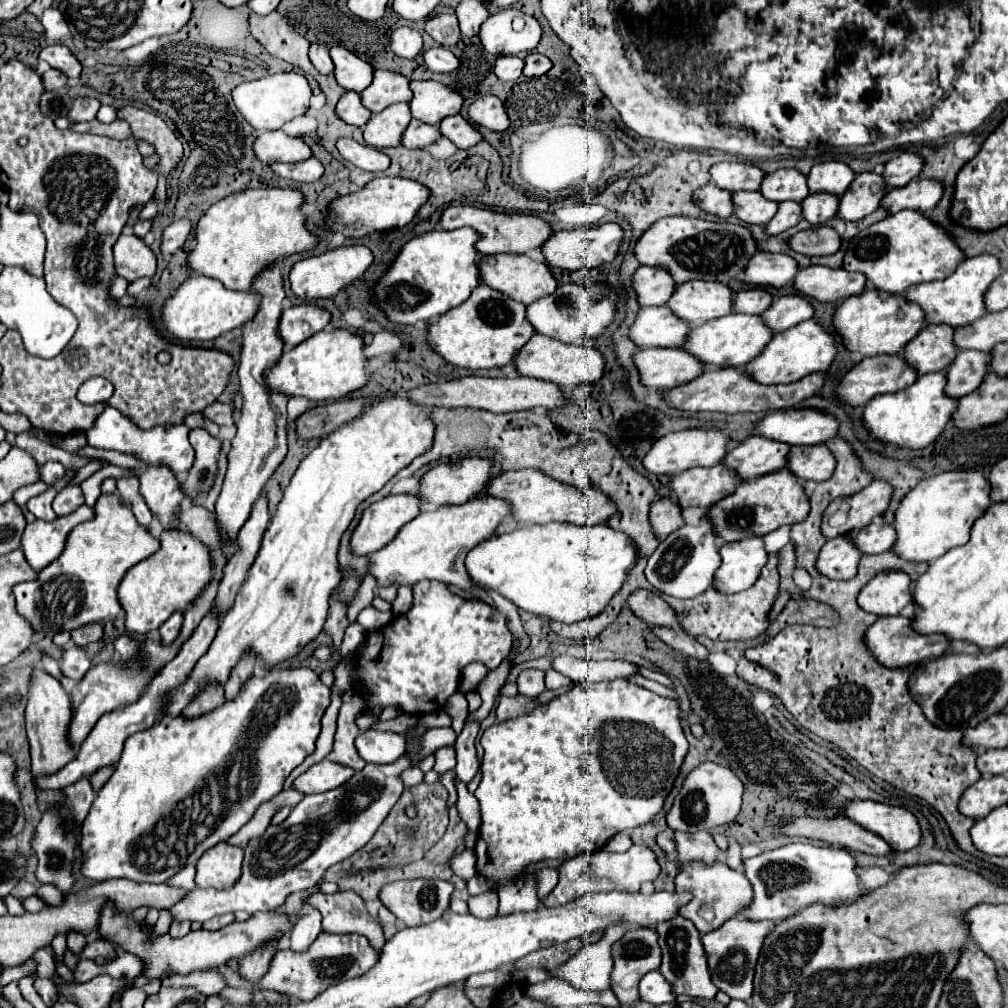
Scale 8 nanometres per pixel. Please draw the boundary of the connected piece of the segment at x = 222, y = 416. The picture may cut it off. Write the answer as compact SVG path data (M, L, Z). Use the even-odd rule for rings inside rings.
M212 403L202 413L218 425L234 425L234 407L228 403Z

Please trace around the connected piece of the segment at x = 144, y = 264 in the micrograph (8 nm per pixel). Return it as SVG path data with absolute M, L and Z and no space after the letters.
M134 233L120 235L114 245L114 265L120 277L134 281L138 277L152 277L156 273L154 251Z

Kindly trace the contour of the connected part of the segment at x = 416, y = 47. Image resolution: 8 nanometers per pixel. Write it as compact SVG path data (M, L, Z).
M398 27L398 29L392 33L390 47L392 47L392 51L394 51L398 57L414 59L418 53L422 53L424 41L422 41L422 35L420 35L416 29L412 29L412 27Z

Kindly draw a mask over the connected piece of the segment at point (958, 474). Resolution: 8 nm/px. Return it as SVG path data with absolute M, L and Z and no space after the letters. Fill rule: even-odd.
M946 471L934 477L924 477L900 503L894 527L898 539L894 551L910 561L932 561L942 557L952 547L970 539L972 523L992 505L990 483L980 471Z

